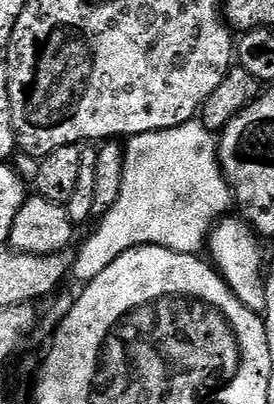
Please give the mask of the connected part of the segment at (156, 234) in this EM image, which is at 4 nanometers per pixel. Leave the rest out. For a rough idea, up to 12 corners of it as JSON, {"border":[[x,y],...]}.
{"border":[[199,119],[133,134],[120,196],[71,261],[199,255],[232,206]]}

